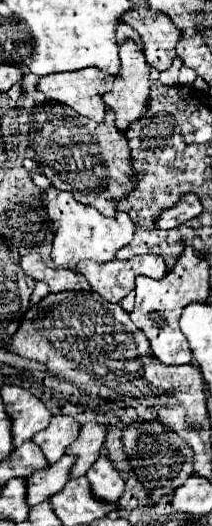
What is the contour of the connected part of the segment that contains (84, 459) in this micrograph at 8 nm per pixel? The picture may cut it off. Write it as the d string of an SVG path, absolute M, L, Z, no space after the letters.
M85 423L85 425L81 425L79 437L67 447L67 453L77 455L71 477L81 477L91 469L95 459L101 455L105 437L107 437L107 427L101 425L101 423Z

